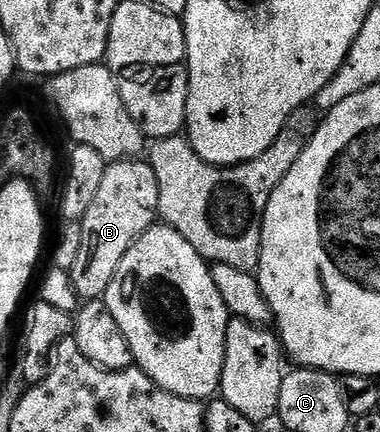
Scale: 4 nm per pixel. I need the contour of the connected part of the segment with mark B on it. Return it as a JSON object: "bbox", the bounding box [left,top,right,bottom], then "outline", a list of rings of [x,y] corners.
{"bbox":[69,158,158,303],"outline":[[[125,158],[107,165],[97,196],[79,223],[81,248],[69,271],[71,283],[80,300],[84,303],[97,302],[106,295],[109,284],[113,284],[113,276],[117,276],[117,268],[125,252],[133,248],[135,241],[148,228],[156,225],[158,213],[157,172],[153,172],[150,161]]]}

